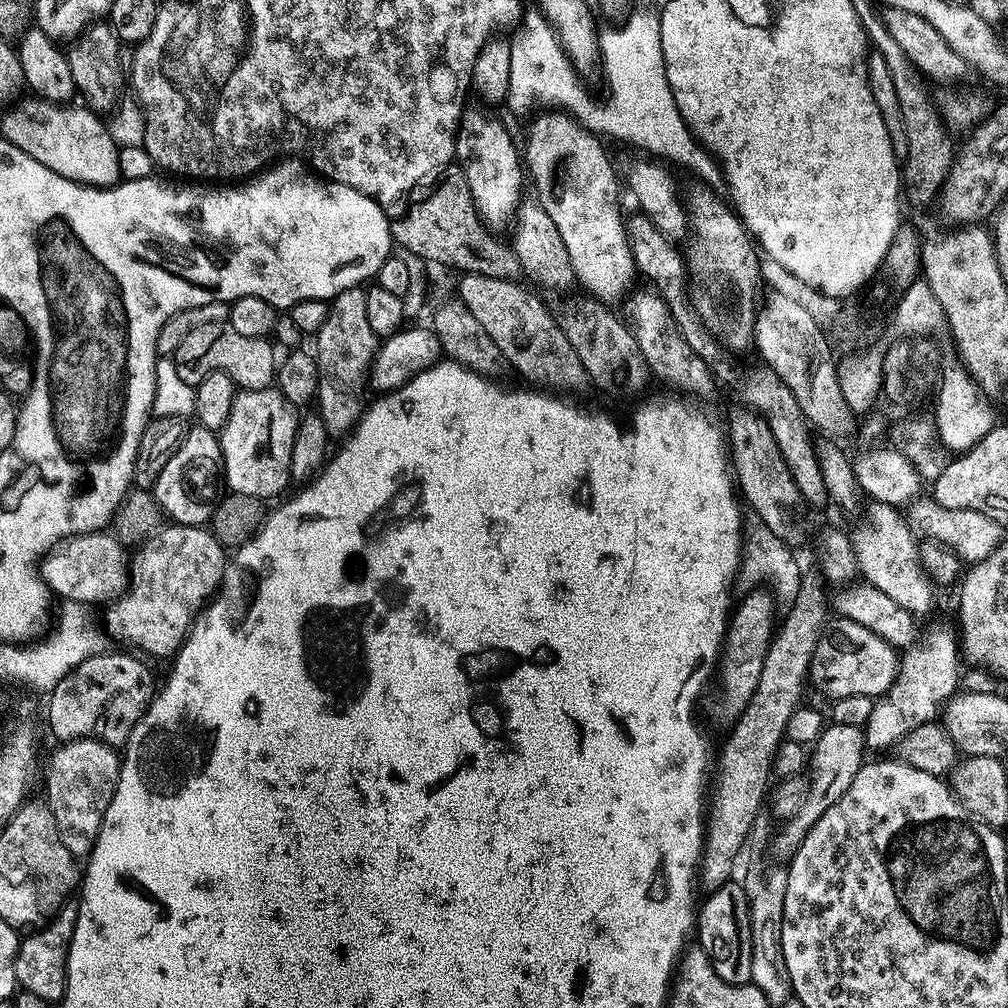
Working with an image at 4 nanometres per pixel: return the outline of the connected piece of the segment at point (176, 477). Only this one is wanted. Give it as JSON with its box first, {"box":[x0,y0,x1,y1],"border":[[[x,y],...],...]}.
{"box":[154,426,224,526],"border":[[[193,426],[185,431],[176,453],[170,462],[166,462],[162,474],[158,474],[154,495],[169,521],[204,526],[211,521],[222,499],[220,488],[224,487],[224,455],[220,449],[219,435],[209,428]]]}

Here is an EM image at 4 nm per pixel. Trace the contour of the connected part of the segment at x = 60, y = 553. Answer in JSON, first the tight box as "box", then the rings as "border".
{"box":[42,530,130,606],"border":[[[104,530],[74,534],[62,540],[45,557],[42,575],[55,595],[64,596],[65,601],[92,606],[92,603],[107,605],[125,594],[130,584],[130,556],[124,553],[125,545],[115,535],[108,534]]]}

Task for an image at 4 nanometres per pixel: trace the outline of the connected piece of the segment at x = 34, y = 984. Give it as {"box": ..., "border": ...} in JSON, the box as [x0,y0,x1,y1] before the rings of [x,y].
{"box":[16,898,79,1006],"border":[[[69,898],[60,905],[60,909],[47,921],[41,932],[32,932],[21,939],[20,949],[16,952],[16,983],[23,991],[38,994],[49,1006],[59,1005],[66,990],[68,977],[68,947],[78,922],[79,903]]]}

